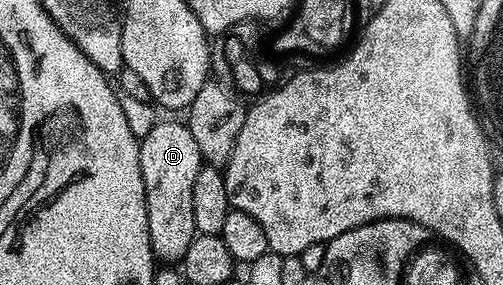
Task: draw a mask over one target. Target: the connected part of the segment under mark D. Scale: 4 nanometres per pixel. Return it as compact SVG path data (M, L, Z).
M164 119L154 126L154 130L150 130L150 134L139 137L139 141L138 162L142 166L142 182L146 190L146 214L153 257L160 262L183 261L186 250L190 250L190 242L194 242L198 235L194 226L194 178L198 178L198 170L202 167L198 142L194 142L194 134L190 134L187 123Z

